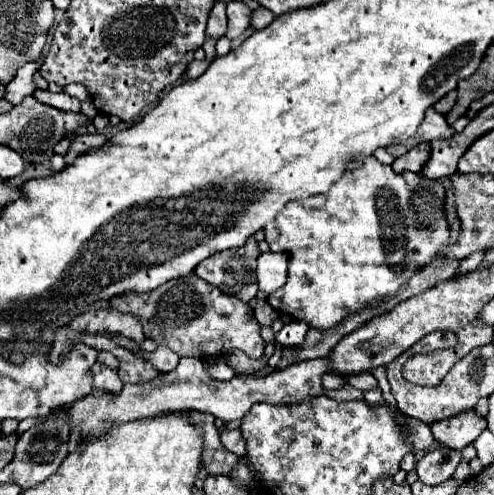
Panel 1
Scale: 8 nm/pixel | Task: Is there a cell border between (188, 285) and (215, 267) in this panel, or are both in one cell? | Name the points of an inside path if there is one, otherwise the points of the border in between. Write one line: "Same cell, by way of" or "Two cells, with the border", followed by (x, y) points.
Two cells, with the border (194, 273), (211, 286), (217, 287), (221, 292), (228, 294), (233, 300), (239, 299), (248, 303)

